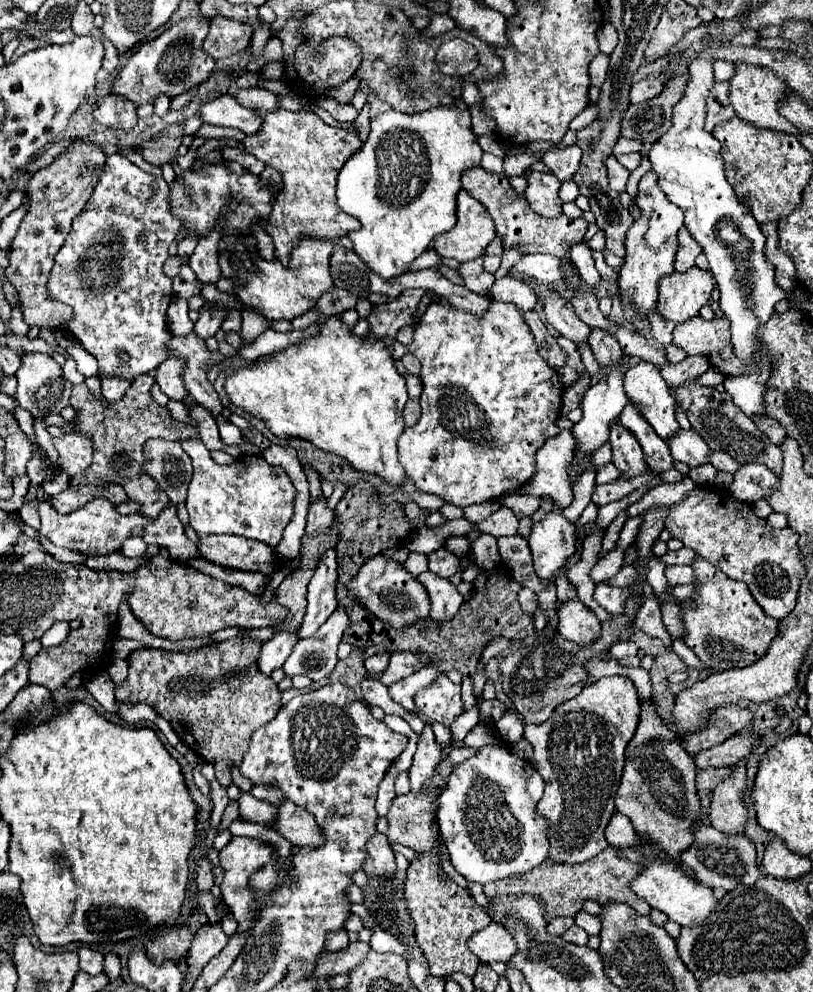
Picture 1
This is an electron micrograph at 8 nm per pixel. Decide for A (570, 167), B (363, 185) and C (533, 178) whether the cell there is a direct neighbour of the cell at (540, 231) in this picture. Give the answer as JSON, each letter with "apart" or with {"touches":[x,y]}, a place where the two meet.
{"A":"apart","B":{"touches":[463,174]},"C":{"touches":[538,213]}}

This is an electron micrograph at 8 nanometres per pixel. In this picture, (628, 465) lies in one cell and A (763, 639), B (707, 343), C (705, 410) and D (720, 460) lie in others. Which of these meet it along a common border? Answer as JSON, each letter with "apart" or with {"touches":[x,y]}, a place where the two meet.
{"A":"apart","B":"apart","C":"apart","D":"apart"}

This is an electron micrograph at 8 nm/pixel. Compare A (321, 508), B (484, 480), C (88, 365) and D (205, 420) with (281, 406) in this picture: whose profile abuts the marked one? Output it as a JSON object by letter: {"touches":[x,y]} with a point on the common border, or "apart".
{"A":"apart","B":{"touches":[398,454]},"C":"apart","D":"apart"}

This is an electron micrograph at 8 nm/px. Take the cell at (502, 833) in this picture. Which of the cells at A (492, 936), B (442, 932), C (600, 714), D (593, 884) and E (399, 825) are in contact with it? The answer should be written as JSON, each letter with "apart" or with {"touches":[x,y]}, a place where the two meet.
{"A":"apart","B":{"touches":[444,845]},"C":{"touches":[536,806]},"D":{"touches":[516,878]},"E":{"touches":[436,816]}}

